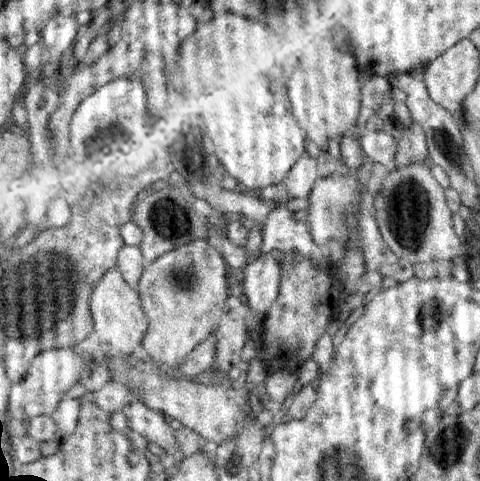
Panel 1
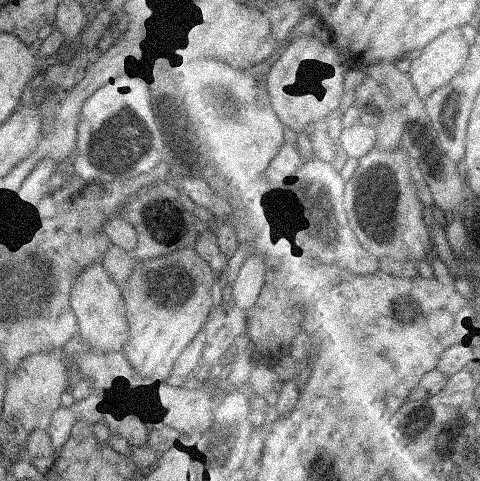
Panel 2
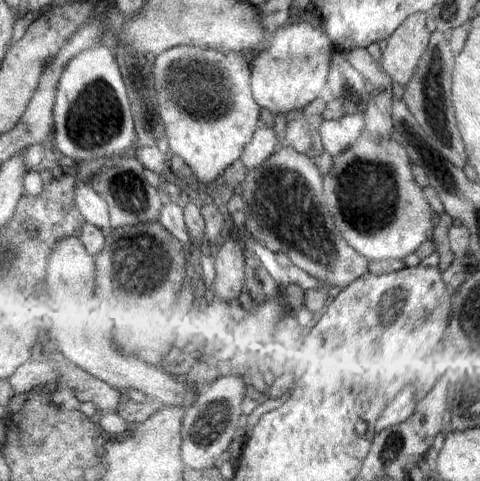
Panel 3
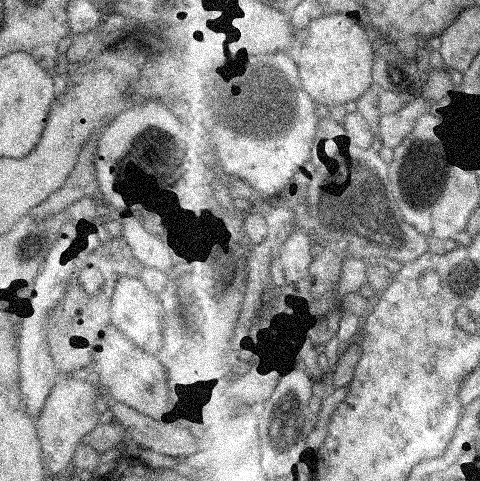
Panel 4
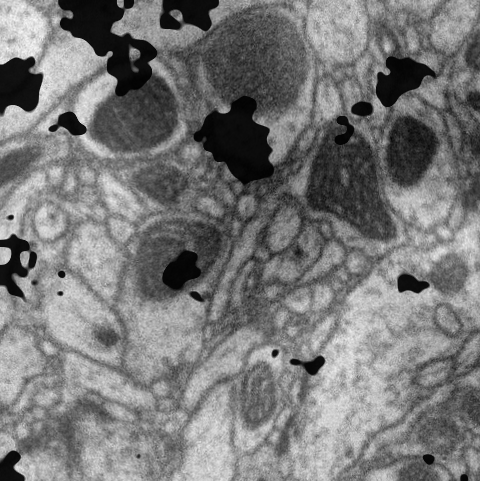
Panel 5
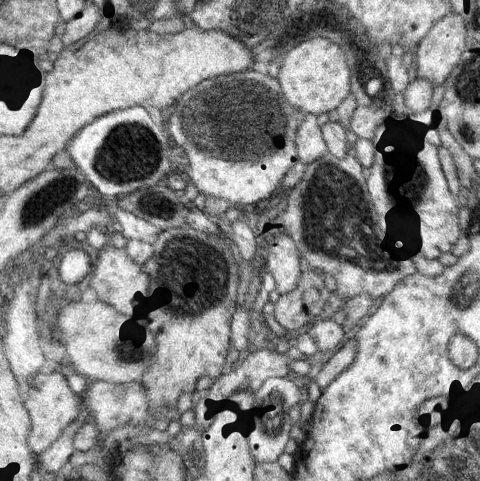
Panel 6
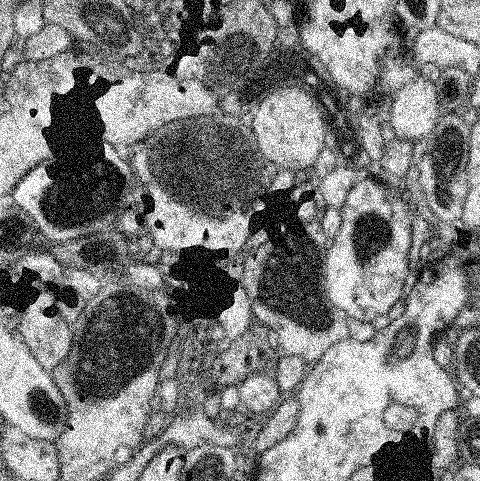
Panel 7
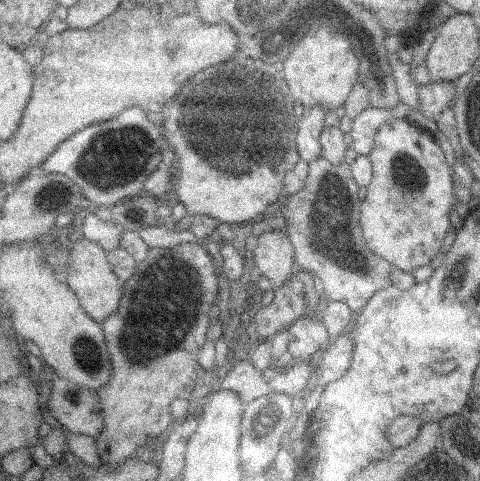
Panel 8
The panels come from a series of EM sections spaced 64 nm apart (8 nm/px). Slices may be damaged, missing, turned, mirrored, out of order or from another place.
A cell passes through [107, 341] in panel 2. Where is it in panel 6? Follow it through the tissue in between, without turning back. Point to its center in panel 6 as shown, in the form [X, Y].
[120, 281]

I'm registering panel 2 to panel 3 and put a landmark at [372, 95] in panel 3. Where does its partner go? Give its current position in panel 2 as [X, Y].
[393, 101]

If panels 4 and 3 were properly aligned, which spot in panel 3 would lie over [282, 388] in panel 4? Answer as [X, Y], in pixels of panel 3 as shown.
[221, 387]

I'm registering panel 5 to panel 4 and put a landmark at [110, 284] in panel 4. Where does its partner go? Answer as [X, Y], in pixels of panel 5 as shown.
[69, 228]

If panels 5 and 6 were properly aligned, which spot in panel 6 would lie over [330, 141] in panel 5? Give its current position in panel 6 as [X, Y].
[315, 180]

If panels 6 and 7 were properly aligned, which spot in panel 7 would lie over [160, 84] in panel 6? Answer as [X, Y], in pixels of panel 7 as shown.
[128, 119]

